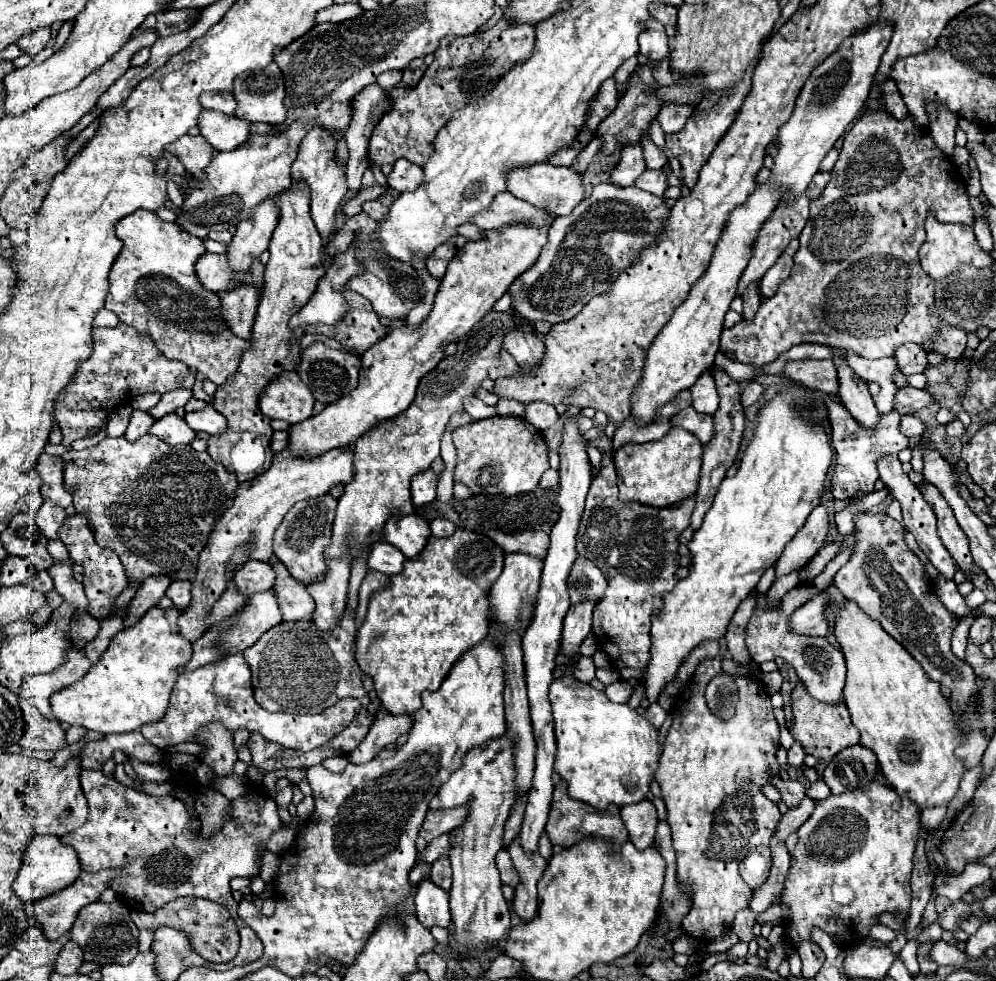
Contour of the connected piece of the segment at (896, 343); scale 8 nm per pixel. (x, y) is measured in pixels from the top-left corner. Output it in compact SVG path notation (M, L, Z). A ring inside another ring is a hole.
M864 111L844 137L830 183L810 205L810 219L800 233L800 249L794 255L790 277L782 281L772 297L760 303L752 321L742 319L738 325L722 331L720 353L762 371L778 359L780 353L802 343L820 343L850 349L866 359L882 359L894 357L894 351L908 341L922 345L936 335L934 353L944 355L948 361L960 357L972 359L980 343L976 333L968 334L962 327L942 323L936 315L934 283L918 261L918 249L926 237L924 221L928 215L934 215L940 223L974 223L970 195L958 165L932 143L926 127L916 127L912 123L912 117L898 121L886 111Z

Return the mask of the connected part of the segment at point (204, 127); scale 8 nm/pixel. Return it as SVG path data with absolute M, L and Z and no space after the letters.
M204 111L200 117L200 133L210 139L218 151L232 151L250 139L250 123L238 117L220 115L218 111Z

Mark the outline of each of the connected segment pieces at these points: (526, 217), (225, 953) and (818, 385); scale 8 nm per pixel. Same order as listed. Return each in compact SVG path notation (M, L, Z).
M508 191L496 195L492 201L492 207L488 211L480 211L476 219L472 219L480 229L500 229L506 225L516 225L516 223L526 223L526 225L536 225L544 227L550 217L544 209L538 209L530 205L528 201L522 201Z
M196 897L174 899L172 903L164 905L156 913L130 911L130 915L132 915L132 921L136 923L138 929L142 929L142 927L156 929L158 925L166 925L166 927L174 927L174 929L186 933L190 947L200 957L204 957L206 961L212 961L212 963L228 963L230 959L236 957L240 947L240 936L230 911L224 905L208 901L208 899L196 899Z
M832 359L828 361L790 361L784 367L784 375L792 375L792 379L800 379L806 387L822 391L826 395L838 395L838 371Z

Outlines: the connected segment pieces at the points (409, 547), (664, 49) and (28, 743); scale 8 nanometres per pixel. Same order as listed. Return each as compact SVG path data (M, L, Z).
M420 515L390 519L384 527L384 539L398 547L406 559L418 559L430 537L430 527Z
M654 19L648 21L648 27L640 33L639 53L648 59L654 61L662 61L666 57L670 57L670 47L668 47L668 35L664 31L664 27L660 23L656 23Z
M22 703L24 715L26 715L26 735L20 741L22 747L26 749L42 749L42 751L60 751L64 747L68 747L66 743L66 735L60 723L44 719L40 715L40 711L36 711L36 707Z

